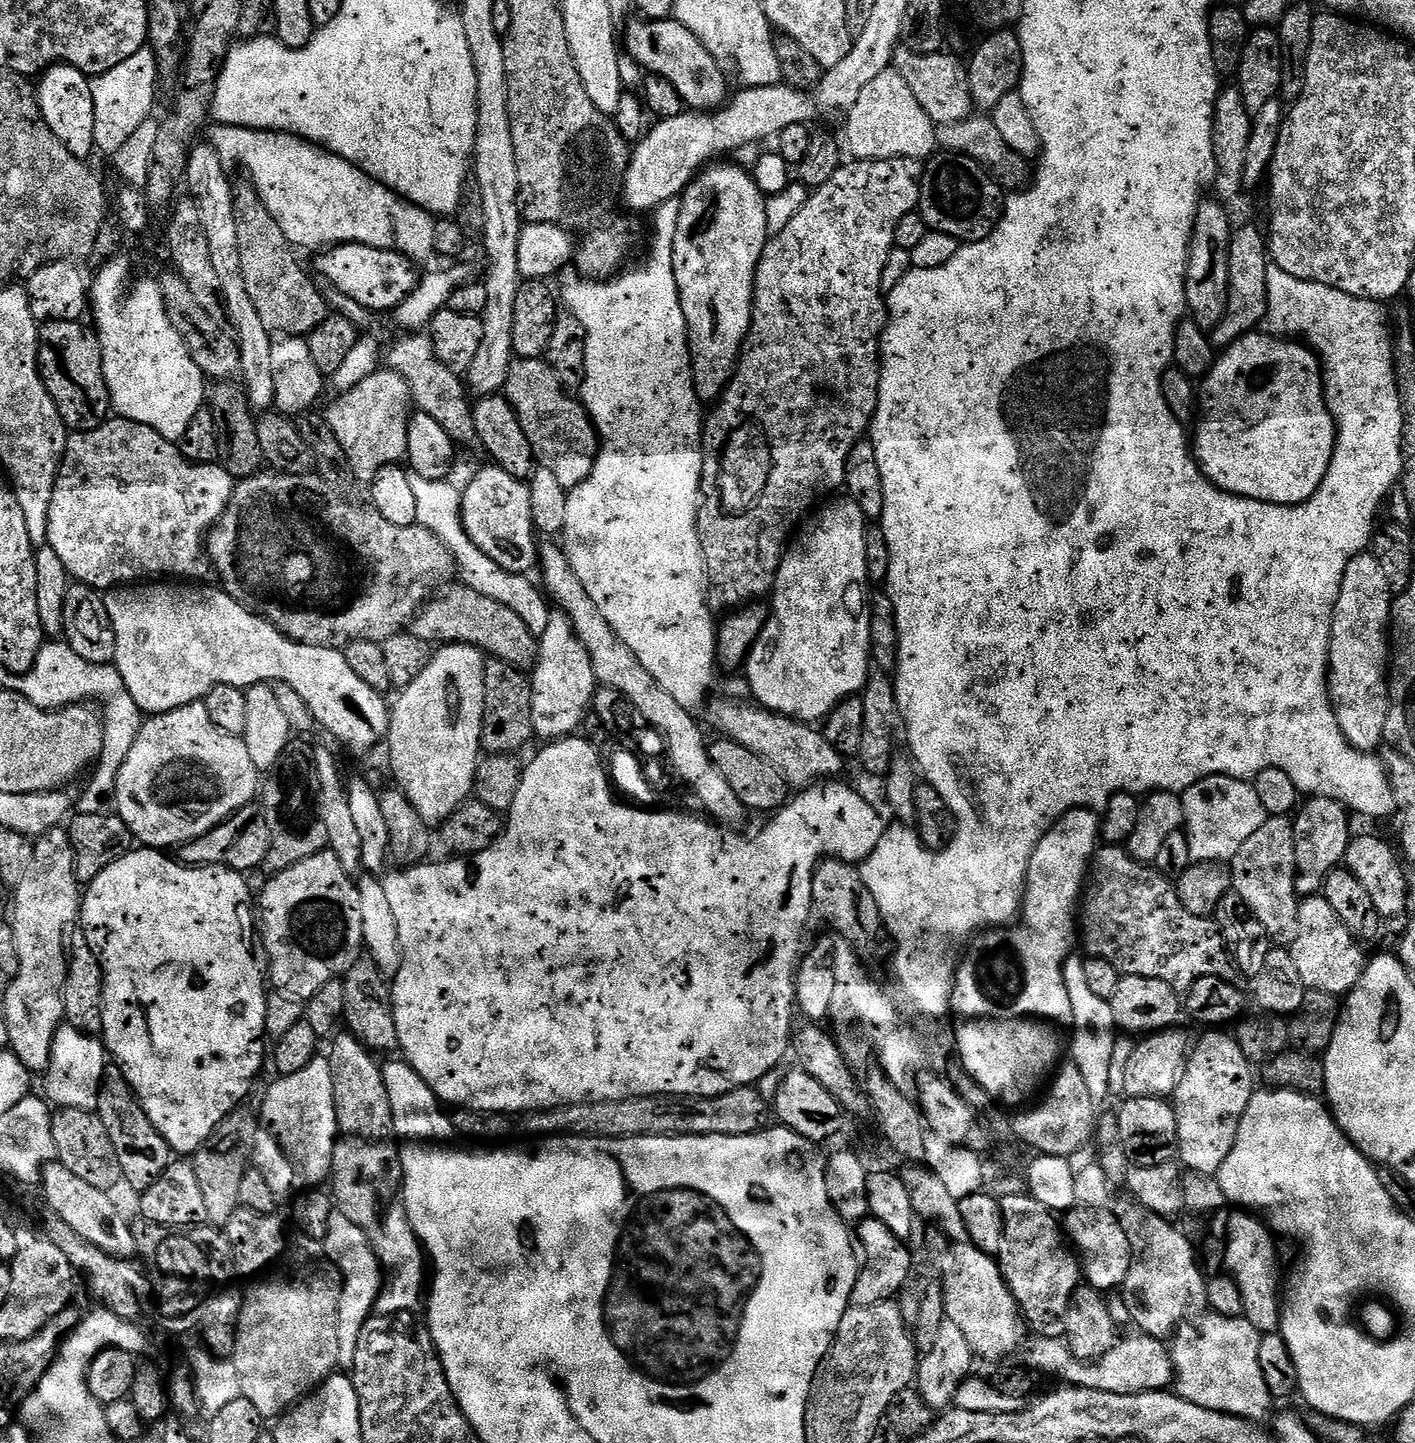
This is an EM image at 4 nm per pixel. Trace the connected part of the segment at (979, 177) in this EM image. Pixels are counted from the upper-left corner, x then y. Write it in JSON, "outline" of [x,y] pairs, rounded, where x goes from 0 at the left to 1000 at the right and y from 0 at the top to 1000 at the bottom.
{"outline":[[[665,105],[657,108],[652,114],[649,146],[658,160],[671,162],[677,167],[688,169],[704,159],[710,146],[708,131],[704,124],[685,108]]]}

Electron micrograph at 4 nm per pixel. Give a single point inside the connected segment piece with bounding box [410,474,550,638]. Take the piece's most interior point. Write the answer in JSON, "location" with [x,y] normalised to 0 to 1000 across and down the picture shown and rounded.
{"location":[310,347]}

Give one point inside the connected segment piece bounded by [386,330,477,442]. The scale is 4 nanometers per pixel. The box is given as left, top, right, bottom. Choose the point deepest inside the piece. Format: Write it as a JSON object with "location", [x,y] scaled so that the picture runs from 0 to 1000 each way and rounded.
{"location":[310,272]}

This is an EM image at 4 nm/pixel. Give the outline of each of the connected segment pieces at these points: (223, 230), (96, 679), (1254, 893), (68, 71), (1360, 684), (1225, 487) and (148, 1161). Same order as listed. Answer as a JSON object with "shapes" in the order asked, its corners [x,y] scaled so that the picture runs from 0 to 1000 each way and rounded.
{"shapes":[[[[139,99],[133,107],[131,130],[136,133],[134,134],[143,148],[146,168],[148,170],[148,179],[151,181],[157,202],[158,214],[161,215],[162,222],[167,225],[165,235],[170,240],[170,261],[175,270],[175,278],[179,283],[189,284],[195,279],[192,250],[194,233],[185,226],[185,220],[182,220],[182,215],[180,215],[180,209],[177,209],[177,204],[174,204],[174,195],[171,195],[171,176],[168,176],[168,157],[165,154],[165,128],[161,125],[161,119],[149,99]]],[[[32,445],[22,464],[9,468],[8,471],[8,479],[14,480],[28,491],[39,492],[49,488],[73,485],[73,519],[69,527],[69,532],[73,536],[71,541],[63,543],[57,554],[55,552],[52,560],[56,564],[78,563],[82,559],[82,538],[86,534],[86,528],[89,528],[89,523],[92,523],[92,517],[95,517],[98,511],[100,501],[99,490],[89,478],[85,465],[79,460],[64,460],[61,456],[55,456],[47,445]]],[[[910,565],[898,565],[893,572],[890,573],[886,579],[878,584],[878,588],[869,597],[871,603],[871,617],[873,618],[881,628],[883,628],[885,635],[892,639],[897,649],[902,655],[912,656],[917,650],[917,631],[919,624],[916,620],[916,593],[914,592],[914,575],[913,568]]],[[[37,44],[28,53],[25,70],[33,87],[56,111],[61,112],[66,105],[66,68],[64,55],[49,44]]],[[[965,381],[958,385],[951,392],[951,398],[948,401],[948,409],[946,412],[946,417],[943,423],[941,429],[941,444],[939,451],[939,479],[941,484],[941,490],[944,491],[944,497],[947,501],[947,505],[950,507],[950,511],[957,516],[959,520],[967,523],[975,517],[975,513],[979,512],[978,504],[981,497],[981,475],[982,473],[982,428],[984,426],[984,419],[985,418],[985,411],[982,405],[980,403],[980,397],[977,396],[977,392],[974,392],[974,387],[970,385],[969,382]]],[[[898,231],[890,232],[879,233],[875,237],[870,238],[869,241],[864,242],[860,246],[856,258],[850,261],[849,268],[847,272],[847,290],[844,294],[844,297],[845,297],[844,315],[852,330],[864,341],[871,341],[873,344],[880,344],[884,347],[891,347],[893,349],[906,349],[908,351],[922,349],[930,342],[931,337],[934,337],[939,328],[939,324],[941,320],[941,316],[944,313],[944,289],[940,287],[939,278],[936,274],[936,258],[932,246],[921,238],[914,237],[910,234],[902,234]]],[[[74,739],[67,771],[72,775],[72,780],[75,780],[78,791],[81,791],[81,800],[83,800],[83,805],[86,808],[87,820],[90,820],[96,827],[109,822],[109,819],[114,816],[114,811],[122,806],[123,799],[117,789],[109,783],[109,778],[106,778],[103,769],[100,769],[99,762],[95,758],[92,750],[89,750],[85,740]]]]}

